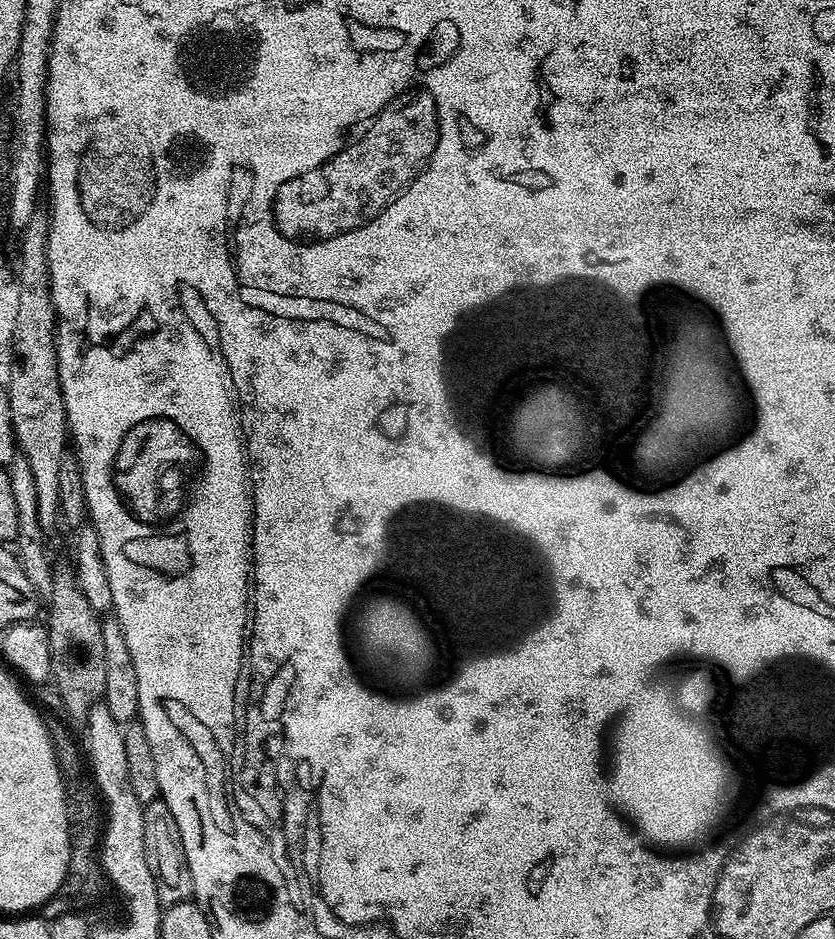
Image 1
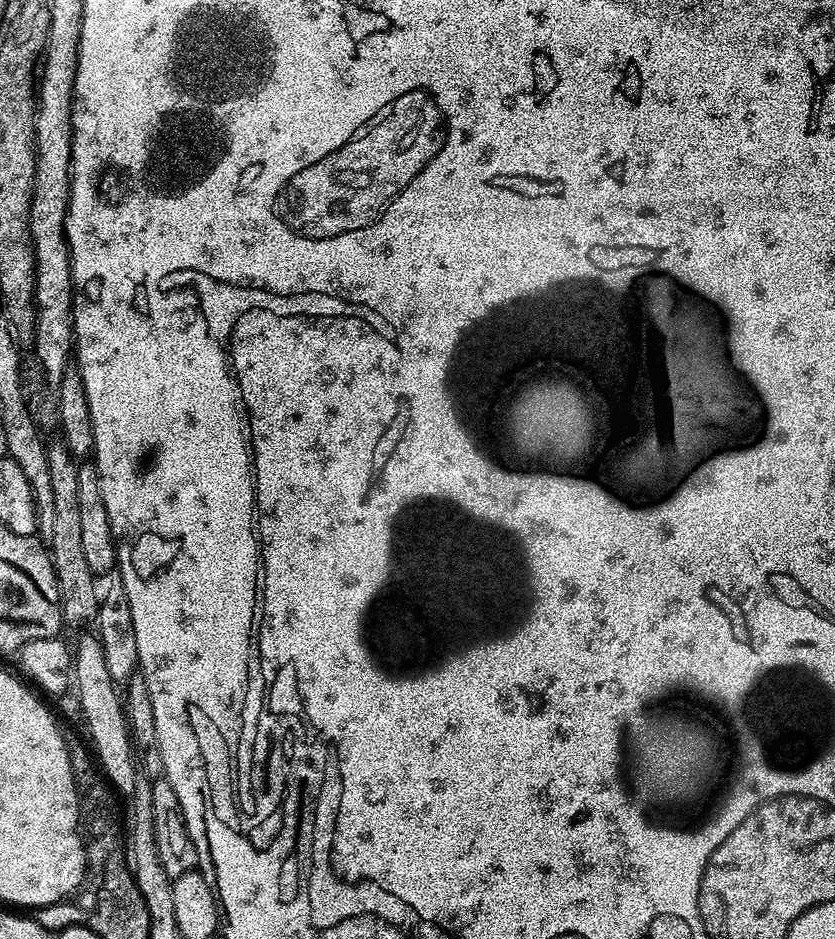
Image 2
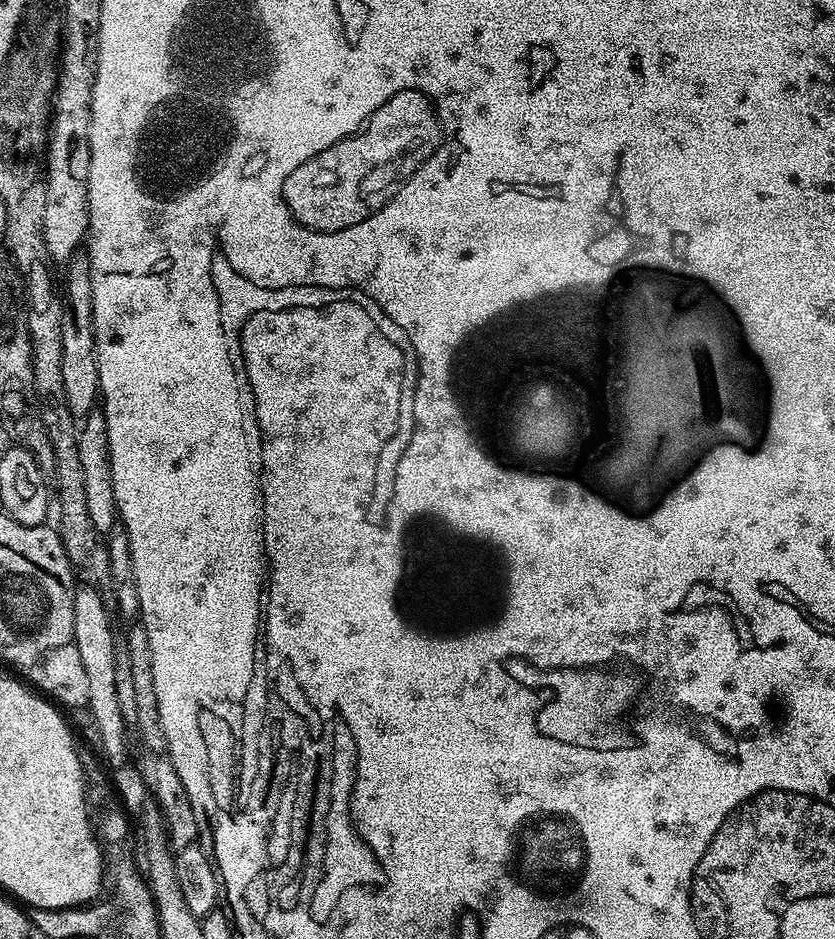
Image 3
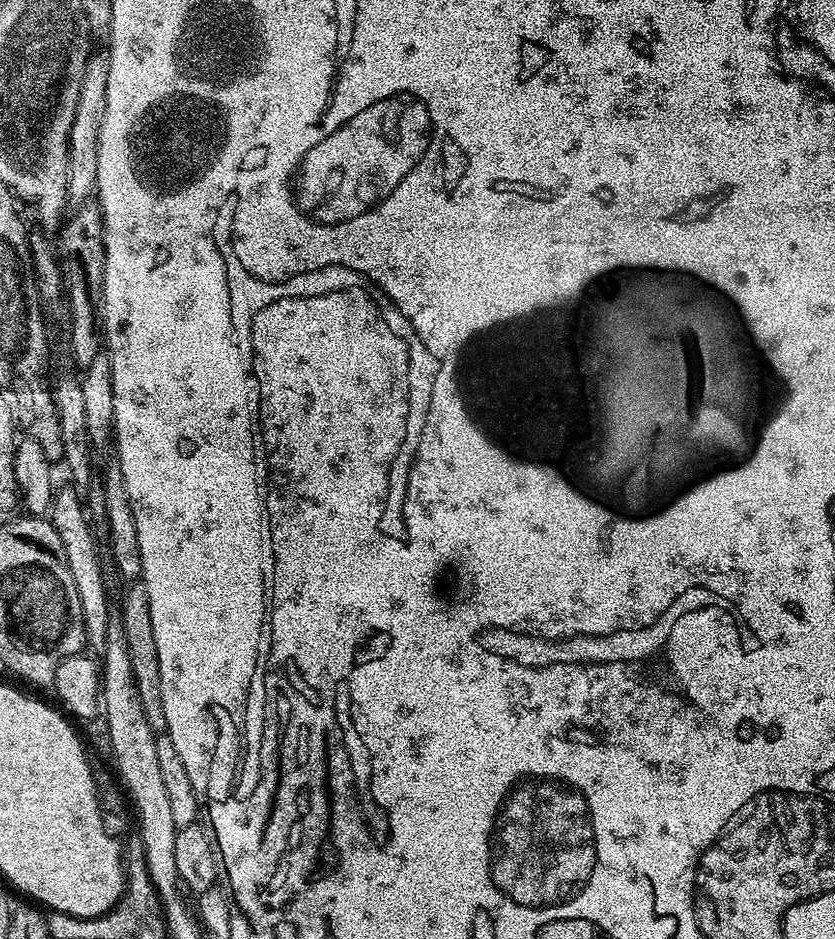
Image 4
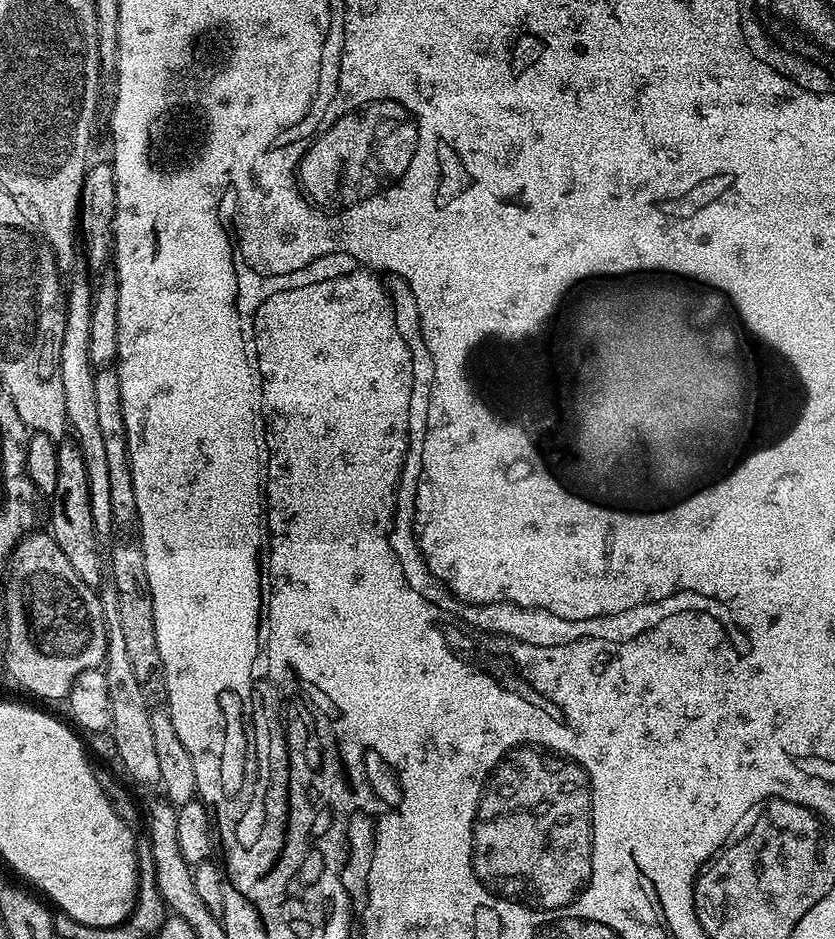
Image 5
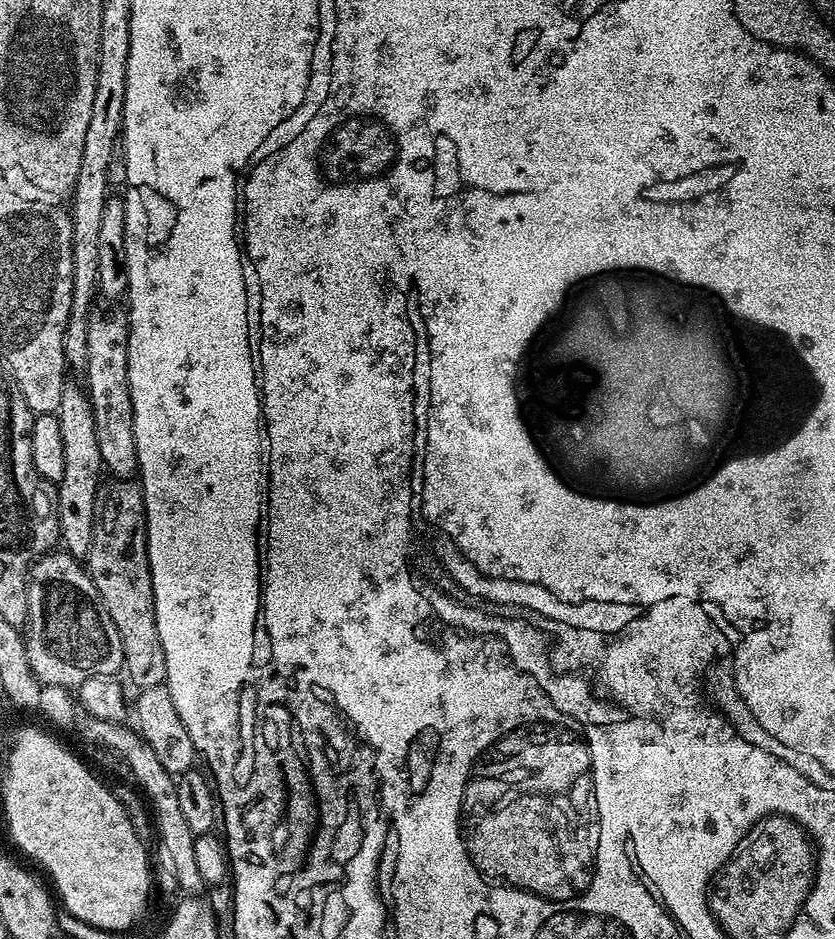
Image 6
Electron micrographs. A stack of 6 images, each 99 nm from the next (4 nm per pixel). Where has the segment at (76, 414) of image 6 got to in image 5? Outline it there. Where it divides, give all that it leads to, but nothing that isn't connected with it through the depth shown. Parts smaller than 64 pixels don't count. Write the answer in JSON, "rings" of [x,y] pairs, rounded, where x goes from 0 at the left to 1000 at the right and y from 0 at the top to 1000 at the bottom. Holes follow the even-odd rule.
{"rings":[[[90,471],[73,472],[68,476],[67,482],[69,483],[69,514],[66,515],[65,522],[60,525],[60,532],[62,532],[60,570],[65,573],[65,577],[69,577],[69,586],[74,586],[74,590],[79,590],[79,594],[84,597],[84,604],[93,611],[93,616],[98,616],[98,620],[103,620],[103,624],[119,627],[126,617],[127,605],[126,602],[125,605],[120,602],[122,580],[115,575],[113,552],[108,548],[108,513],[103,513],[103,492],[98,492],[96,476]]]}

